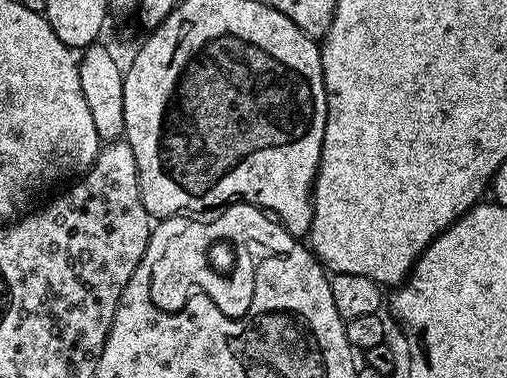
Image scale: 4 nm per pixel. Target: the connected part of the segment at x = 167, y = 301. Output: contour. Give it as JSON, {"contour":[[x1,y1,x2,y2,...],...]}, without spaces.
{"contour":[[177,214,174,217,162,218,150,230,147,251,144,252,139,267,149,273,145,281,149,281,149,305,153,305,153,309,189,309,189,301,193,301,192,293,197,287,195,279,203,276,209,267,208,245,201,242,198,222,192,216]]}

